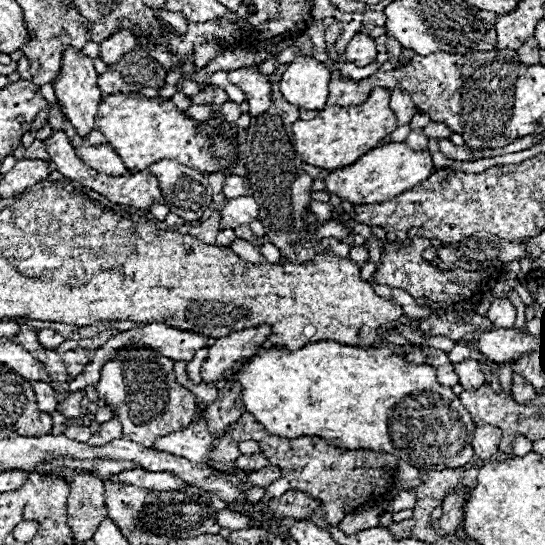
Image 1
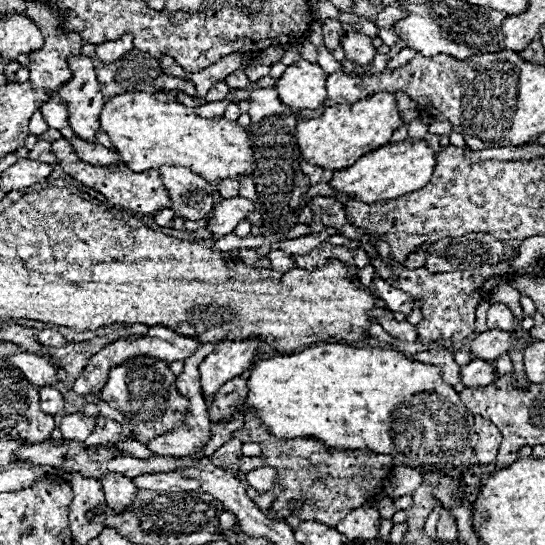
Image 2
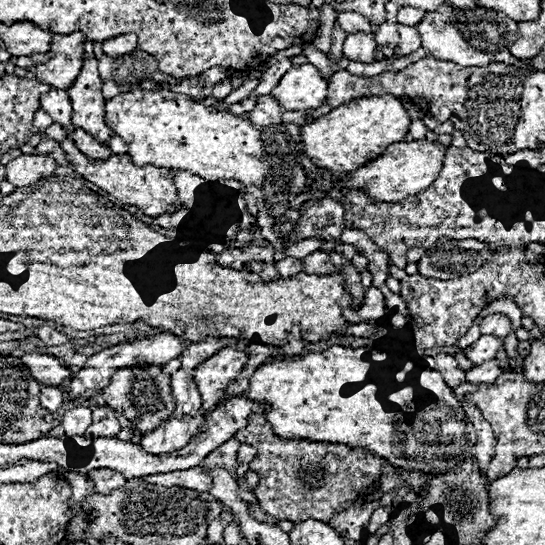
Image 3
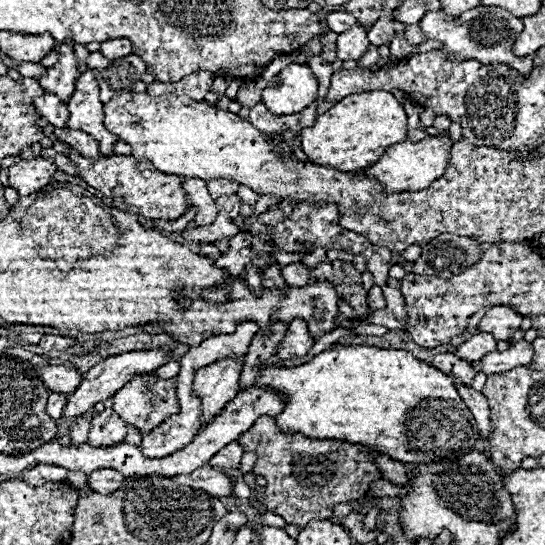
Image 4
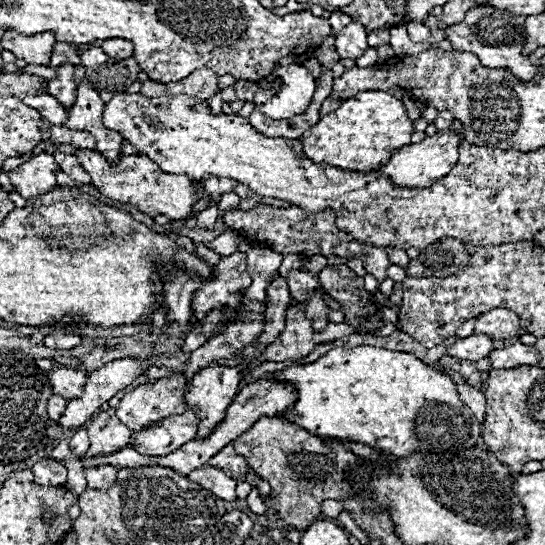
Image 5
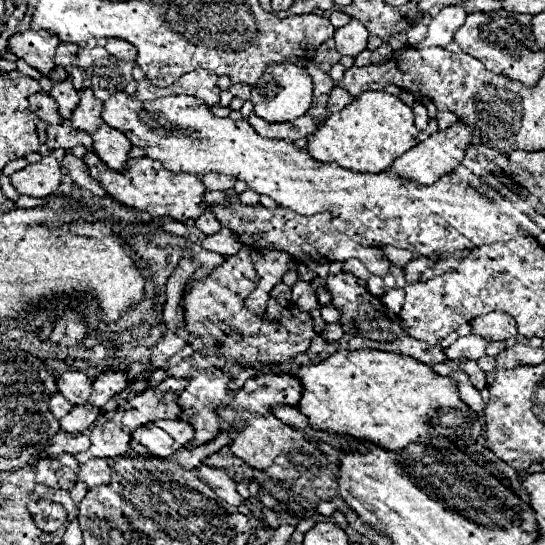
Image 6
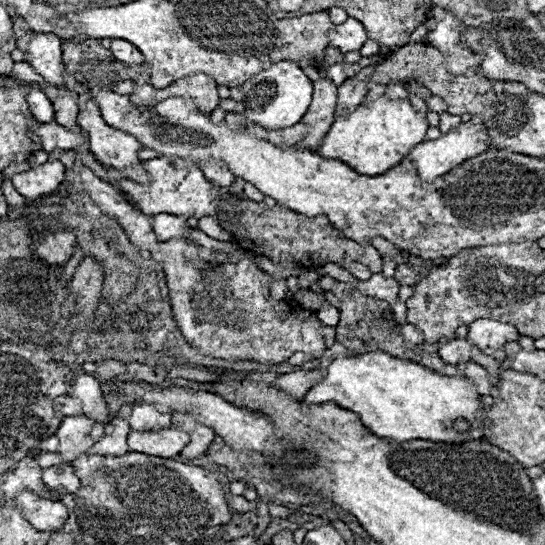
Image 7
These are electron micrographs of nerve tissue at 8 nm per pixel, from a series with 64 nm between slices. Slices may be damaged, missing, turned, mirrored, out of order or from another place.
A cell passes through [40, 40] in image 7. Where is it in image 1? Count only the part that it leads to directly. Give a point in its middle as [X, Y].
[5, 26]

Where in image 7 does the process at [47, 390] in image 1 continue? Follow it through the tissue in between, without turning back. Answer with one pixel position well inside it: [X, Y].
[71, 407]

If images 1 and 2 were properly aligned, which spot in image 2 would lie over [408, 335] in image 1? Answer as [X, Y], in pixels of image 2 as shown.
[408, 335]

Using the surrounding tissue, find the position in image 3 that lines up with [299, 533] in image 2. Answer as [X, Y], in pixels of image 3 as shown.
[294, 533]

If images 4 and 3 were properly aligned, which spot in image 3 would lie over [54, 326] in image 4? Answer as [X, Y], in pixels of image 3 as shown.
[53, 321]

